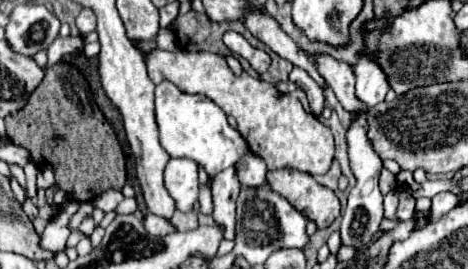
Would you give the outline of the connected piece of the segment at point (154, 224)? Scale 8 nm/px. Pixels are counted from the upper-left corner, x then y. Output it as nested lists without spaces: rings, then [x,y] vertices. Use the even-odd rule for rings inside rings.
[[[149,213],[149,215],[145,217],[145,231],[147,231],[149,235],[153,235],[153,237],[163,237],[163,235],[173,233],[175,229],[173,229],[173,225],[171,225],[169,221],[165,221],[165,219]]]

